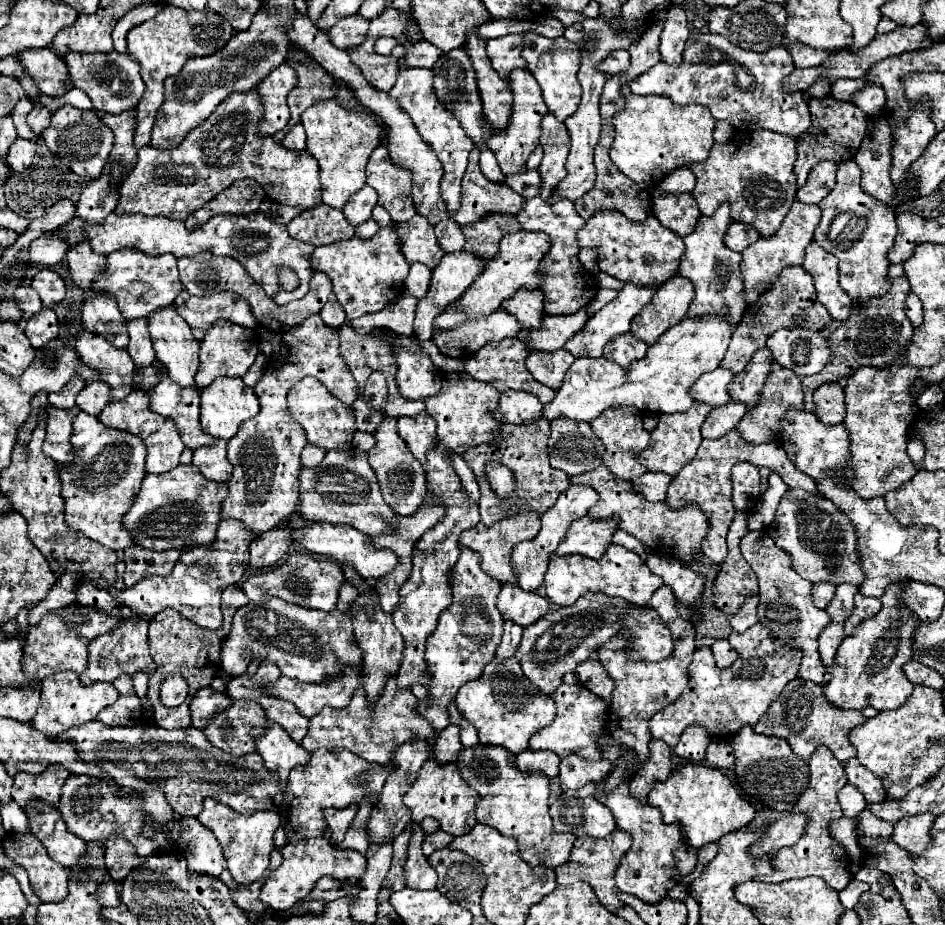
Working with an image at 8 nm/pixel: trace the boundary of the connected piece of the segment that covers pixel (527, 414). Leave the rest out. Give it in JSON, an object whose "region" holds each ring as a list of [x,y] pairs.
{"region":[[[505,390],[499,394],[499,402],[495,412],[495,420],[509,422],[509,424],[531,424],[535,418],[541,418],[543,404],[523,390]]]}

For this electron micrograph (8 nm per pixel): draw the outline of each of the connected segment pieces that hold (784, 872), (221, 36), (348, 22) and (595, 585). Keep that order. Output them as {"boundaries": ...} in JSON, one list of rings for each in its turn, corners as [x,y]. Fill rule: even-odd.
{"boundaries":[[[[825,746],[815,748],[813,756],[809,758],[809,768],[811,768],[809,788],[803,792],[803,796],[795,804],[797,812],[803,812],[809,816],[809,826],[805,828],[805,832],[797,840],[797,844],[777,850],[777,854],[773,856],[775,876],[769,876],[769,882],[783,882],[787,878],[803,878],[803,876],[819,876],[833,888],[845,888],[851,880],[849,872],[847,872],[849,858],[847,858],[845,850],[831,840],[829,822],[833,818],[843,816],[839,800],[837,800],[837,792],[847,784],[847,774],[845,774],[843,764],[839,760],[835,760],[833,752]]],[[[163,6],[151,20],[135,26],[127,34],[129,56],[141,64],[141,78],[147,86],[143,100],[137,104],[135,114],[135,142],[133,146],[139,150],[149,144],[151,124],[155,120],[155,112],[163,102],[163,80],[167,76],[175,76],[189,58],[195,56],[211,56],[221,50],[233,34],[231,24],[223,20],[217,12],[211,10],[183,10],[177,6]]],[[[359,14],[353,16],[345,16],[343,20],[339,20],[329,32],[329,42],[335,44],[341,50],[347,50],[351,46],[359,46],[365,40],[369,28],[369,20],[361,18]]],[[[609,544],[599,560],[579,554],[561,556],[559,560],[549,562],[549,568],[545,572],[547,598],[557,606],[567,606],[575,602],[579,596],[583,596],[583,592],[603,592],[607,596],[619,596],[631,600],[633,604],[645,606],[653,592],[659,590],[661,586],[663,580],[659,580],[659,576],[655,576],[647,568],[647,564],[637,556],[637,552],[621,548],[619,544]]]]}

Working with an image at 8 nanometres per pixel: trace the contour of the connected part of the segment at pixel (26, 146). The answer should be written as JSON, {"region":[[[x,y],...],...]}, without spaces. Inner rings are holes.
{"region":[[[17,138],[9,146],[9,152],[7,152],[7,158],[5,160],[7,160],[7,164],[11,166],[13,172],[23,172],[33,162],[35,150],[37,150],[37,144],[33,140]]]}

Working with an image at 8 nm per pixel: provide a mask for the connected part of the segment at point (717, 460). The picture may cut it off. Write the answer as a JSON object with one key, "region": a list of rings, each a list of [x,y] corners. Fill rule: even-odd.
{"region":[[[731,430],[731,432],[727,432],[727,436],[721,436],[717,440],[703,438],[693,460],[689,464],[685,464],[681,468],[681,472],[671,480],[669,490],[667,490],[667,500],[671,506],[679,506],[679,508],[683,504],[695,502],[711,516],[713,524],[711,524],[711,532],[703,540],[703,554],[713,564],[723,564],[723,560],[727,558],[727,532],[729,532],[729,526],[731,526],[733,516],[735,516],[735,508],[731,502],[731,468],[735,462],[741,462],[741,460],[747,460],[747,462],[757,464],[757,466],[767,466],[767,468],[779,472],[789,488],[817,492],[815,480],[811,480],[809,476],[799,472],[791,464],[791,460],[787,460],[787,454],[779,444],[761,444],[761,446],[747,444],[741,440],[737,430]]]}

